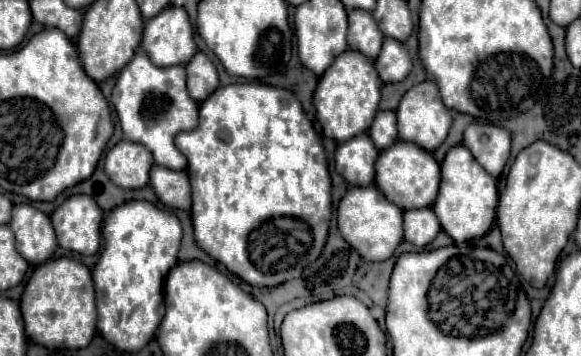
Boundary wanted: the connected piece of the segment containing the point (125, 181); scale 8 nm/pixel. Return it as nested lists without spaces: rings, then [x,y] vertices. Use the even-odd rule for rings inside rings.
[[[119,141],[105,155],[105,173],[123,189],[141,189],[149,183],[149,171],[153,167],[151,153],[141,143]]]

